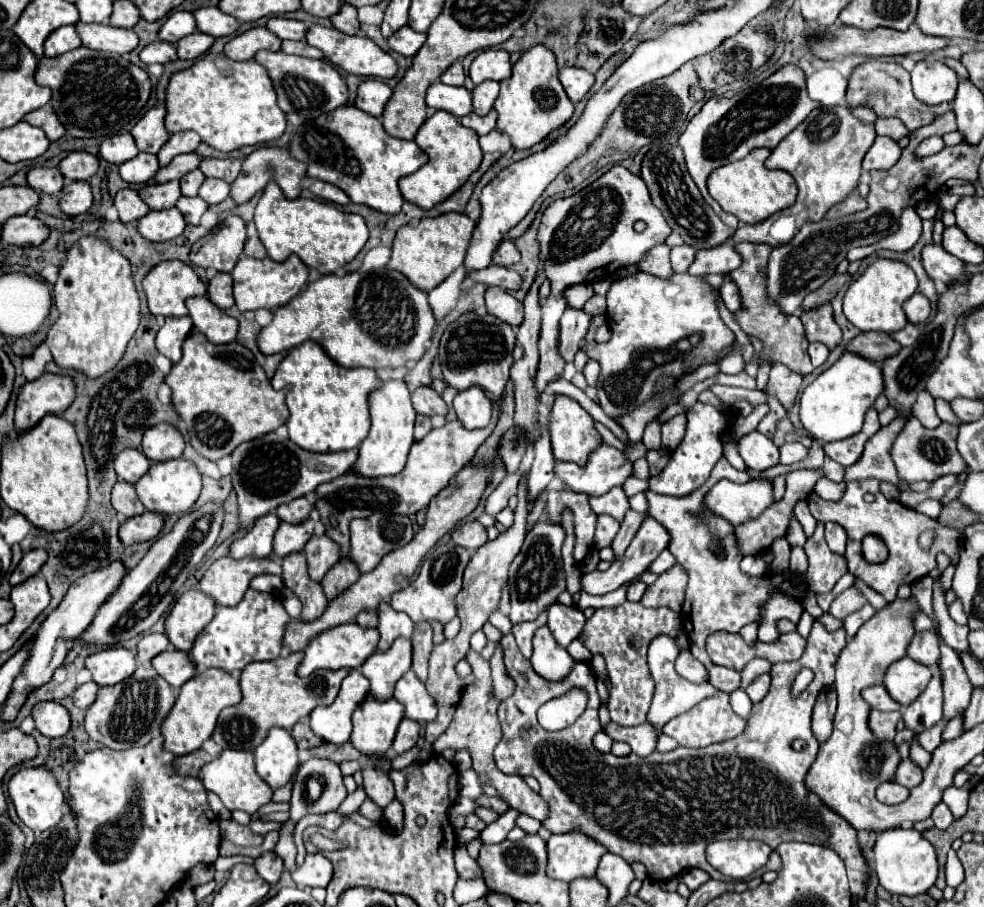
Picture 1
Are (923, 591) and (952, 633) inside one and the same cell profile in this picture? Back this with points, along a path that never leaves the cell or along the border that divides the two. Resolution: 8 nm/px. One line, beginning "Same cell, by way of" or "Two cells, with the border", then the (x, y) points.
Two cells, with the border (934, 580), (932, 587), (933, 608), (936, 619), (939, 621), (939, 633)

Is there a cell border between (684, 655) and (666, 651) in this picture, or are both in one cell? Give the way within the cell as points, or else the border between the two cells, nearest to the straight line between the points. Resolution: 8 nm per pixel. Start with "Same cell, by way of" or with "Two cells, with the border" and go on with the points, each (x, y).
Two cells, with the border (680, 651), (674, 663), (675, 670), (679, 673), (679, 676), (700, 685), (708, 681)

